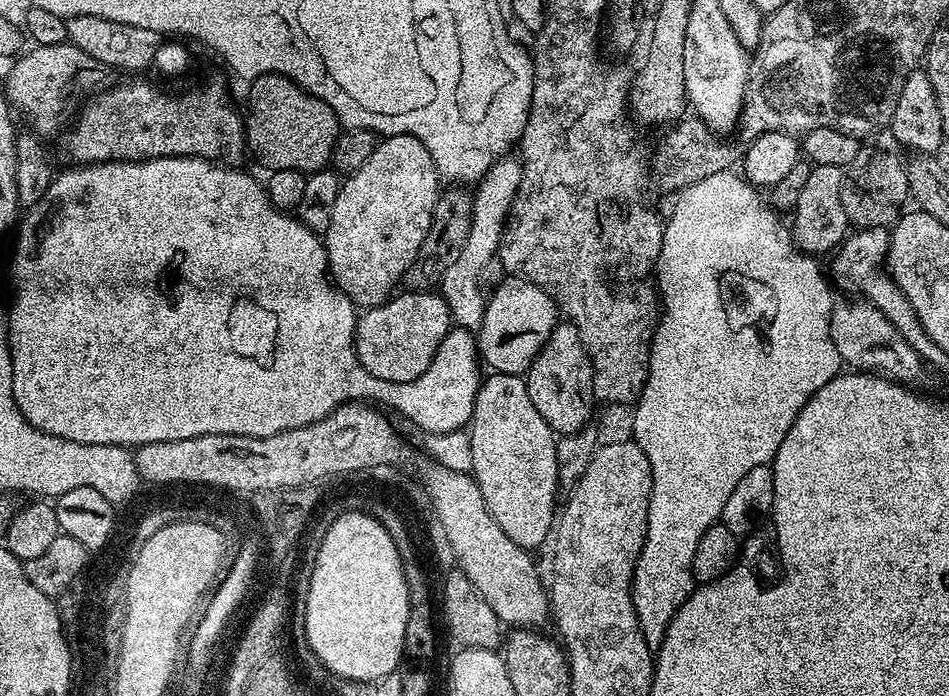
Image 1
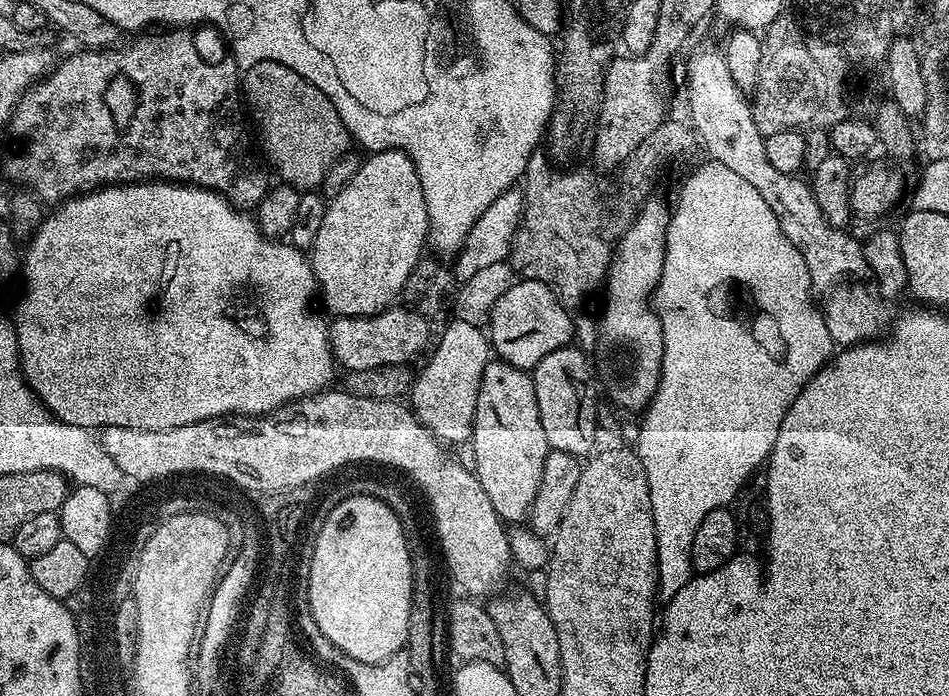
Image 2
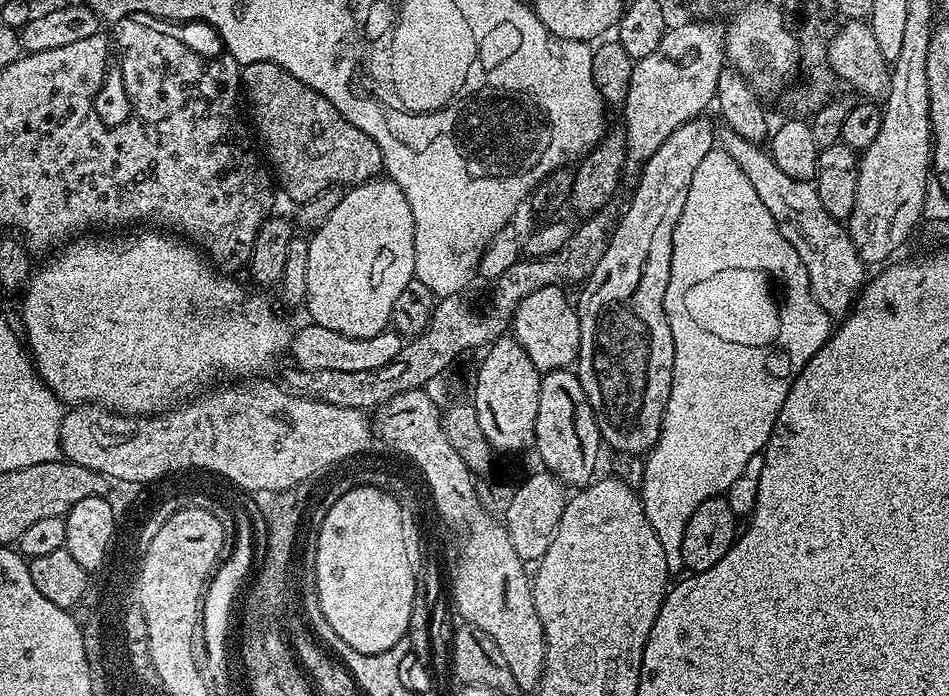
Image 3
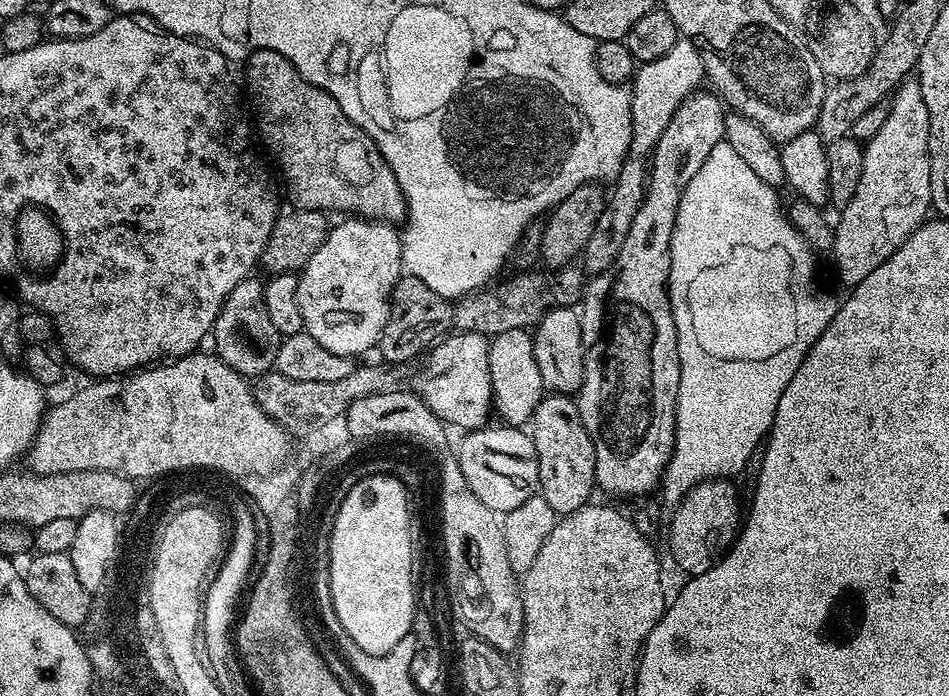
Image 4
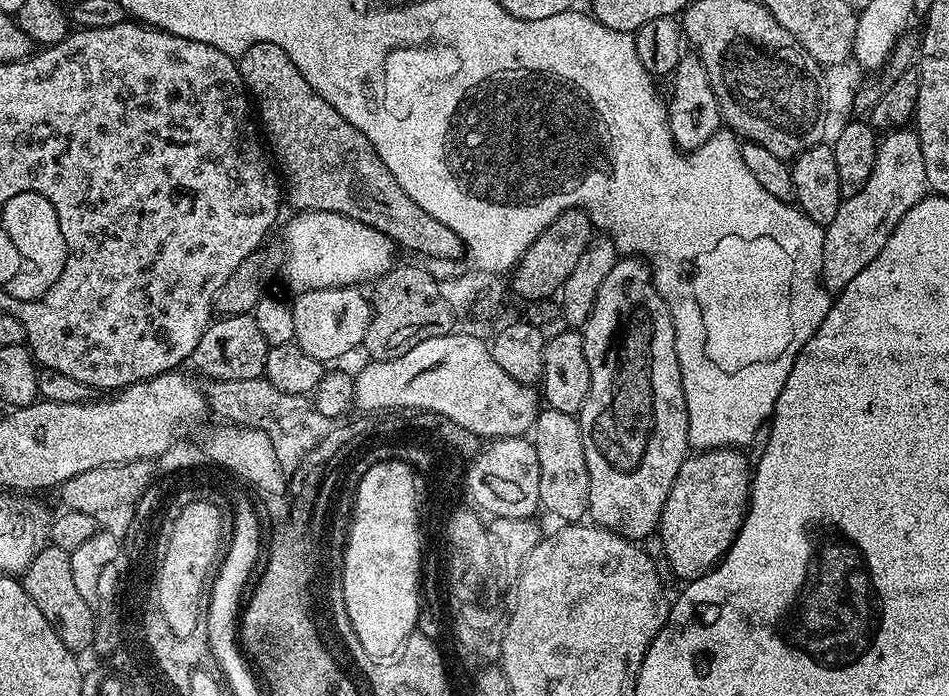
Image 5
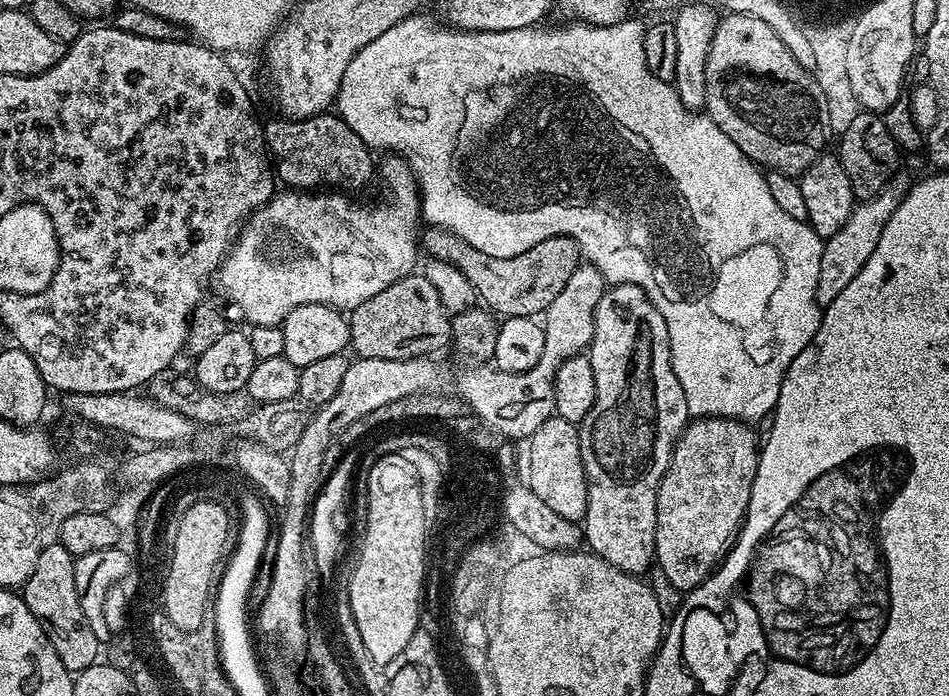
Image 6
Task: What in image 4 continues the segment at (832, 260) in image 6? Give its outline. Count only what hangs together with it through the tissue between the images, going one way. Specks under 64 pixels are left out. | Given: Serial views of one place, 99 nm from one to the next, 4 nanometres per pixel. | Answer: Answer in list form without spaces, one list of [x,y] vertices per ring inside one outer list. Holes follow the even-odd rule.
[[[909,78],[900,83],[900,87],[892,93],[890,114],[886,114],[886,122],[879,128],[878,134],[864,144],[864,161],[862,162],[862,182],[858,182],[858,190],[854,190],[854,198],[844,208],[839,209],[840,221],[835,221],[832,234],[830,255],[836,263],[836,272],[840,280],[847,286],[854,286],[878,270],[890,254],[897,252],[906,242],[906,238],[919,224],[929,219],[932,208],[930,194],[930,112],[926,110],[926,98],[922,98],[922,86],[919,79]]]

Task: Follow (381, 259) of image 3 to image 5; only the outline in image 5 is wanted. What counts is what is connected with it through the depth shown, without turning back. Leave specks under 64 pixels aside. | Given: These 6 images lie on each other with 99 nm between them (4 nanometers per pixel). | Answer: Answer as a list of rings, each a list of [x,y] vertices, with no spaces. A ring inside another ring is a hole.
[[[359,287],[323,288],[301,292],[291,301],[294,320],[294,343],[306,354],[325,362],[336,360],[364,343],[371,322],[373,301],[360,293]]]

